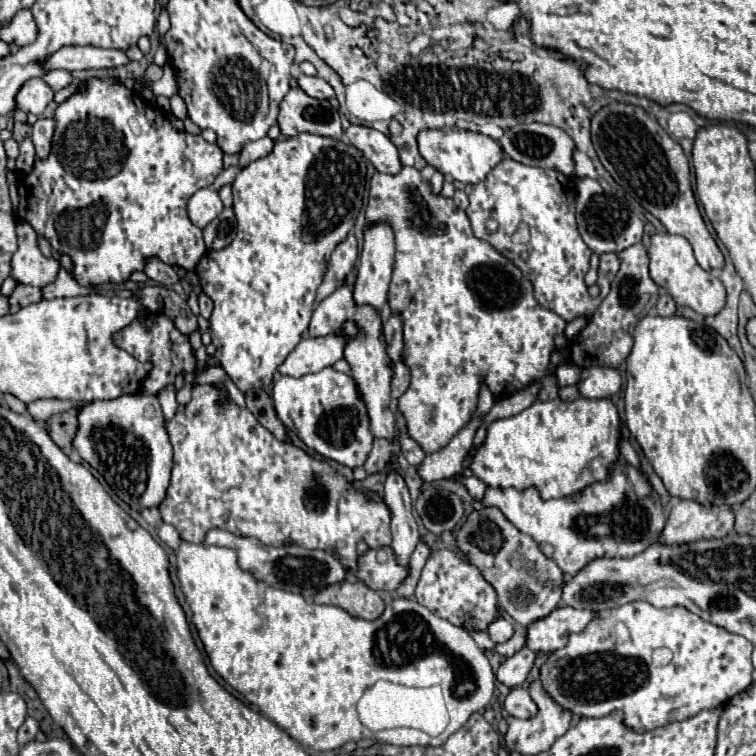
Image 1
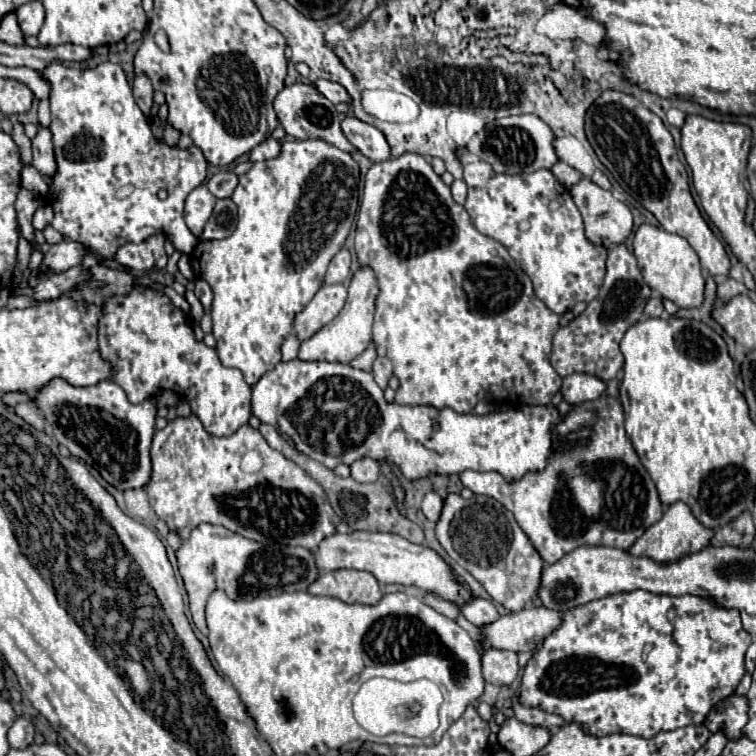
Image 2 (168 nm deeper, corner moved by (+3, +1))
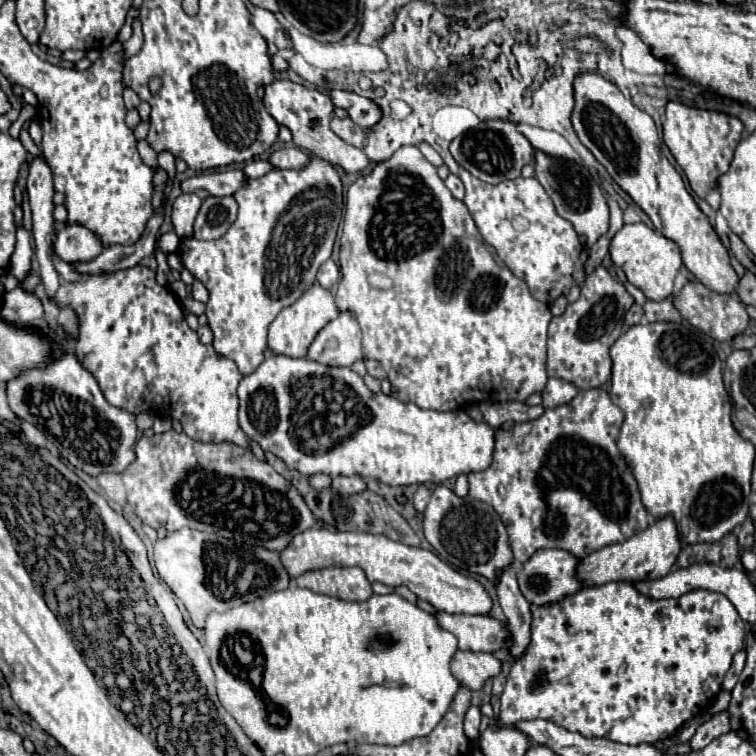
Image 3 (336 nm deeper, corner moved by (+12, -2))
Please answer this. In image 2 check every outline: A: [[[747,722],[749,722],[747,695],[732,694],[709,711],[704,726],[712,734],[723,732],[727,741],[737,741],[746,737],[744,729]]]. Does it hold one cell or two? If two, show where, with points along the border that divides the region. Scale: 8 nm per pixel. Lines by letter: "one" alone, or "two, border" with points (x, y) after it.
A: one

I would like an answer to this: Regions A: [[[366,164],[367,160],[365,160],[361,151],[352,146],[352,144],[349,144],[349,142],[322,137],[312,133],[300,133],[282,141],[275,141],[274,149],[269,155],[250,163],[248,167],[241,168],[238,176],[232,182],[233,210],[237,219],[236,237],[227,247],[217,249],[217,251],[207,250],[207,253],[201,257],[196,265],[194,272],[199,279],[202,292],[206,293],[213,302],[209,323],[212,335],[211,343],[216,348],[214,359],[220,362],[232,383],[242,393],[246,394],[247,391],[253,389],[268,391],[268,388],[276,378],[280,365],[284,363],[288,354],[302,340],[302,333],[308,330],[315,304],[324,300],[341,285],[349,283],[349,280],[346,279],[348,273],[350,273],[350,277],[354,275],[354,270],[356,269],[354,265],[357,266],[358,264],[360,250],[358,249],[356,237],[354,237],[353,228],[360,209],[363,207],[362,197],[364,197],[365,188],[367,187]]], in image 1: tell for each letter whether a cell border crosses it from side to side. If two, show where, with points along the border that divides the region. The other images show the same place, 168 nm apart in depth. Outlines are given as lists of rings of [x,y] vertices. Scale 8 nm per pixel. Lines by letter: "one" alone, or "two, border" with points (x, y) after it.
A: two, border (352, 232), (330, 254), (326, 270), (316, 290), (316, 302)

